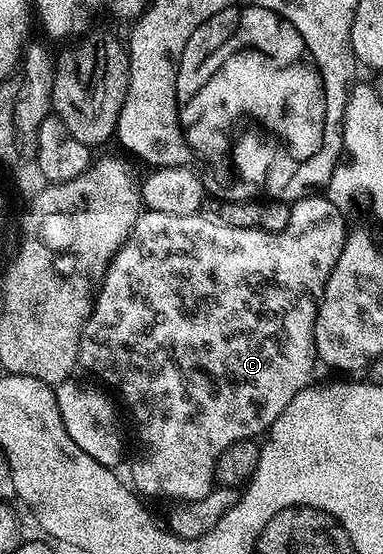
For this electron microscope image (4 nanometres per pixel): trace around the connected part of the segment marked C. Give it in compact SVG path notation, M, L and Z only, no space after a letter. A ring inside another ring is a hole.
M324 195L302 197L291 202L291 207L290 223L286 223L286 227L277 233L267 233L262 227L243 229L224 226L217 219L204 217L205 215L165 215L162 211L144 211L134 223L122 248L108 264L92 303L92 314L88 316L88 322L84 324L80 336L78 365L81 370L89 369L94 376L101 377L109 390L117 389L124 396L124 401L136 420L136 433L140 436L140 458L132 469L131 484L137 494L145 498L169 497L172 503L202 499L214 488L218 455L222 455L222 451L226 451L230 443L259 438L259 433L260 436L267 434L274 419L278 419L278 415L286 411L290 399L294 399L298 391L313 384L312 372L318 366L314 343L316 307L330 279L330 271L334 271L334 263L338 263L338 255L342 255L346 236L346 213L345 210L334 207L334 203L330 203Z

